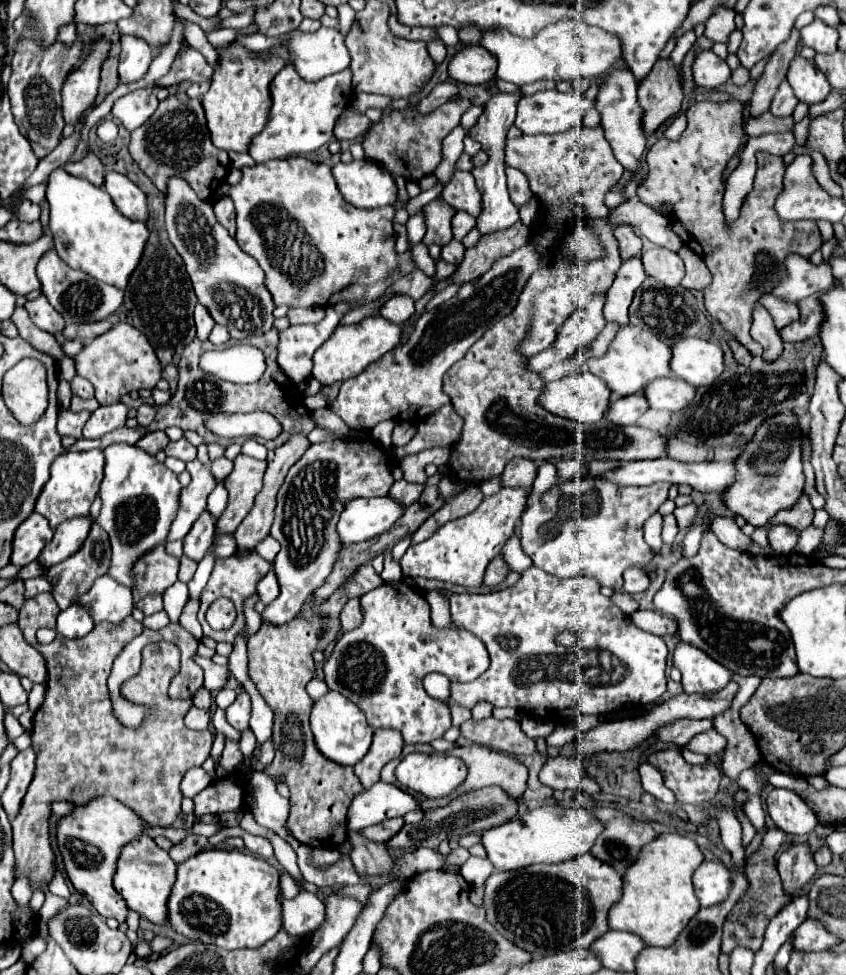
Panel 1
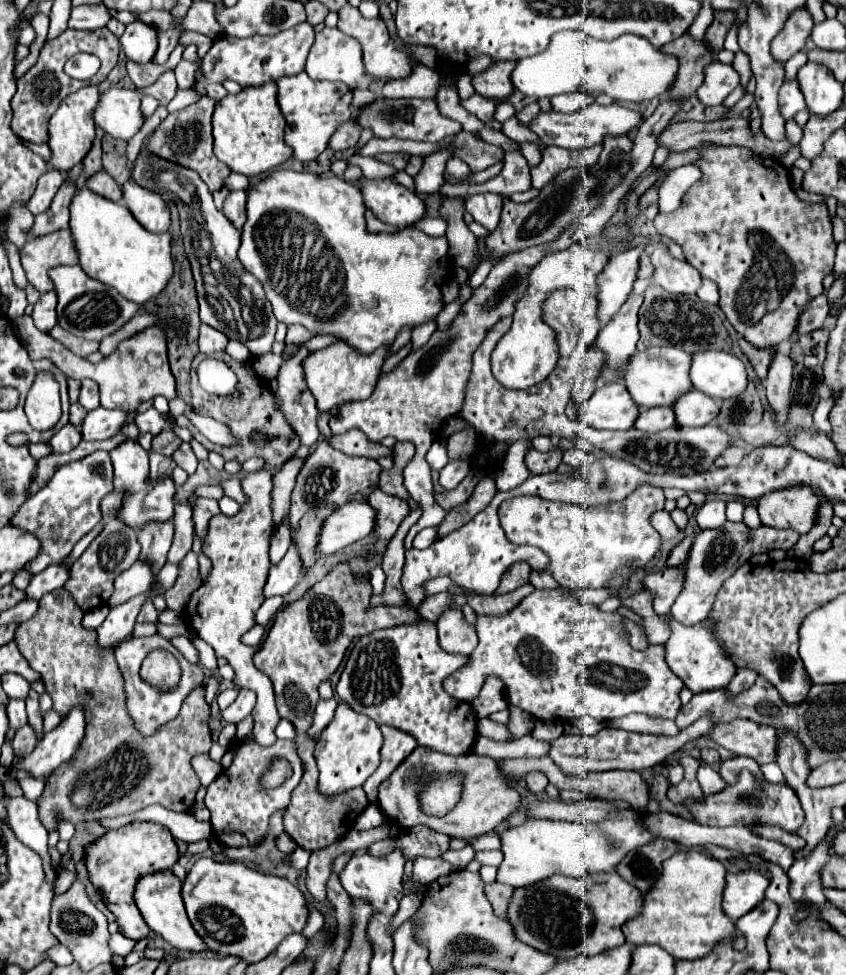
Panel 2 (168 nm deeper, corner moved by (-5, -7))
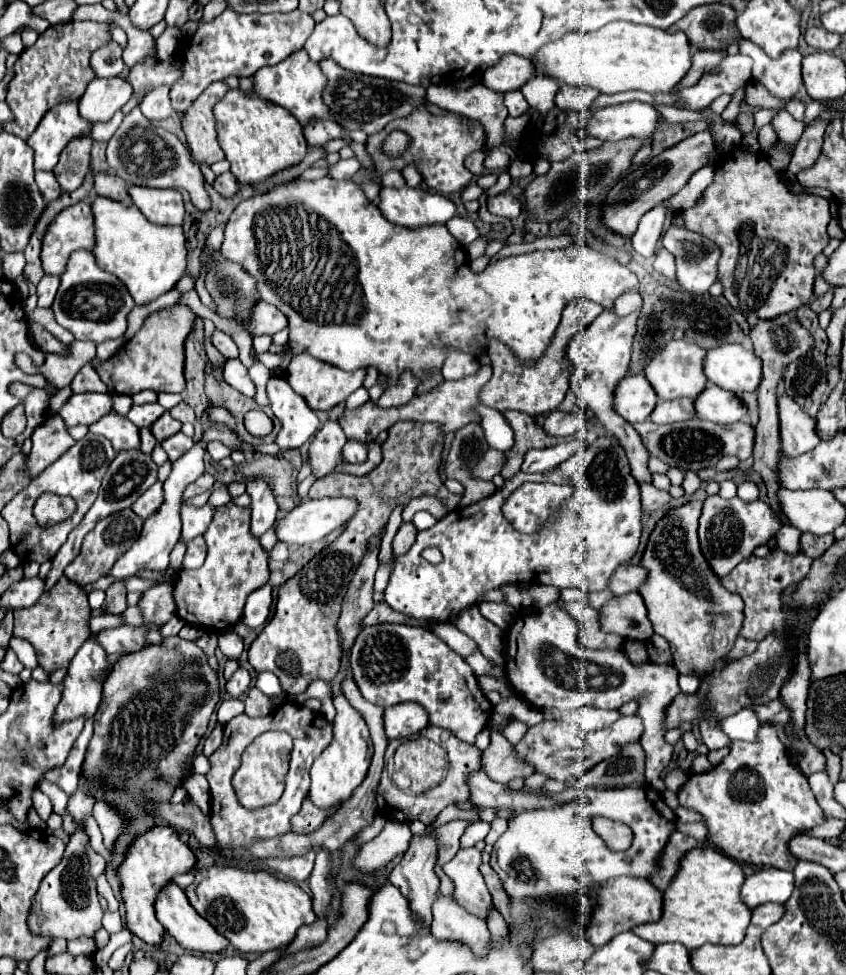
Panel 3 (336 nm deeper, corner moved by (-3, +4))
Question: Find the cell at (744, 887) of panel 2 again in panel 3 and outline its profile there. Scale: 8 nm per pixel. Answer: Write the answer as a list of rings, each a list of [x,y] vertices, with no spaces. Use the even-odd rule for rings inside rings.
[[[765,868],[749,876],[741,888],[741,898],[749,908],[757,908],[767,902],[785,904],[793,892],[793,872]]]

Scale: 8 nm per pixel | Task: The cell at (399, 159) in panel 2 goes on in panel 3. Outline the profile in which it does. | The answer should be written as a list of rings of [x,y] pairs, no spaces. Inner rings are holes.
[[[477,150],[477,152],[473,152],[473,154],[469,154],[469,156],[467,156],[467,160],[465,160],[465,168],[467,168],[469,172],[473,172],[475,176],[481,176],[481,174],[485,172],[483,160],[485,160],[483,150]]]

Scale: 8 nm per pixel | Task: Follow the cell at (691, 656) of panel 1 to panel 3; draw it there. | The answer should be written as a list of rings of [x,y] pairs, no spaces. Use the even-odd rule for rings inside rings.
[[[691,500],[667,510],[655,524],[641,556],[641,566],[647,570],[647,578],[639,588],[649,610],[653,630],[671,646],[673,666],[681,674],[695,676],[709,672],[715,666],[715,660],[729,654],[743,626],[741,596],[729,592],[721,584],[721,578],[711,570],[709,562],[701,554],[697,538],[701,506],[701,500]]]

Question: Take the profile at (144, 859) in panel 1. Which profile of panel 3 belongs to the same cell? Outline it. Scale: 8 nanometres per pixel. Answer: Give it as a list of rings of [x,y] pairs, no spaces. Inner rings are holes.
[[[171,884],[169,888],[163,888],[161,890],[161,896],[157,898],[157,904],[155,904],[155,912],[157,912],[157,918],[159,922],[165,926],[165,930],[185,948],[185,950],[191,950],[191,952],[201,952],[201,954],[215,954],[215,952],[223,952],[227,946],[229,946],[229,940],[225,936],[221,936],[207,920],[203,920],[195,908],[189,904],[185,892],[177,886],[177,884]]]

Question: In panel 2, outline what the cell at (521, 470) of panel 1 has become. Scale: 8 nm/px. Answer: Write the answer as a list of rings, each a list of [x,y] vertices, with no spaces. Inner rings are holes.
[[[529,449],[525,455],[525,465],[531,475],[553,473],[559,463],[561,463],[561,451],[557,449],[551,453],[539,453],[537,449]]]

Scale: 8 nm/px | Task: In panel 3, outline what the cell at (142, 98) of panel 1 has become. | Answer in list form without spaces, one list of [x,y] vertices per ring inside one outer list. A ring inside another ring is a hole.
[[[93,78],[85,94],[79,98],[79,114],[89,122],[107,122],[121,110],[129,96],[131,86],[123,78]]]

